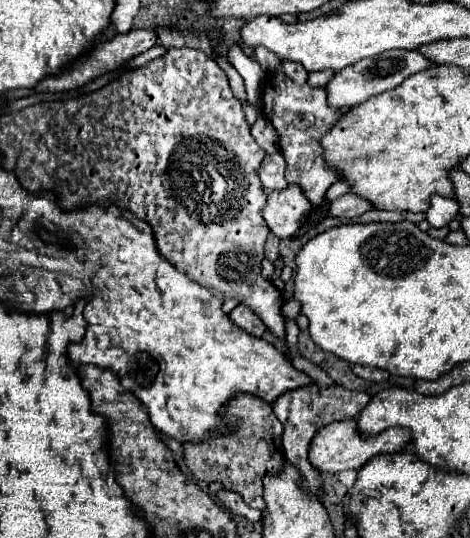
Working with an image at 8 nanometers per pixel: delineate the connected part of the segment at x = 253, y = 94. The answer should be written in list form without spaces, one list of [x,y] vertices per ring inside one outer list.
[[[233,43],[227,51],[227,61],[237,69],[237,73],[243,77],[245,81],[245,91],[247,91],[247,101],[251,101],[253,105],[257,105],[259,113],[261,113],[261,107],[259,107],[259,87],[261,87],[261,81],[263,81],[263,71],[261,71],[261,65],[257,63],[255,57],[247,55],[243,51],[243,47],[239,43]]]

